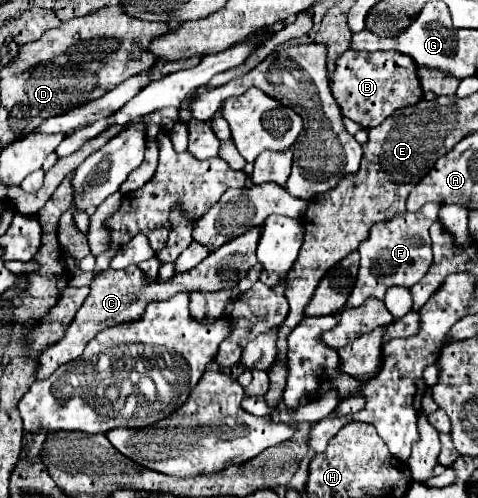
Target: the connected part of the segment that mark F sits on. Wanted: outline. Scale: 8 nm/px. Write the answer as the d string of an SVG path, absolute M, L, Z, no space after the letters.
M426 203L420 211L416 213L404 213L396 215L386 221L378 221L370 227L368 239L364 239L358 247L360 253L360 277L354 283L354 289L344 305L344 309L350 307L360 307L366 299L374 297L378 301L384 301L386 289L392 285L400 285L410 289L416 285L432 265L432 241L430 241L430 225L438 217L440 205Z

